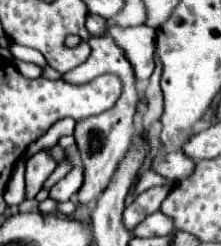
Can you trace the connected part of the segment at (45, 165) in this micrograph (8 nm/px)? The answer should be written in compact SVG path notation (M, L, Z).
M46 150L34 154L28 164L26 164L26 198L34 198L40 188L44 186L44 182L48 180L48 176L54 172L56 162L50 158L50 154Z

